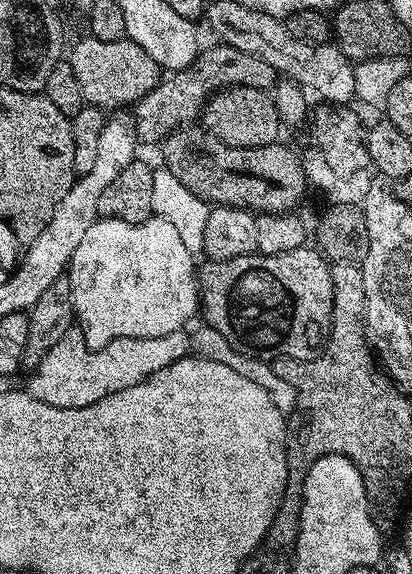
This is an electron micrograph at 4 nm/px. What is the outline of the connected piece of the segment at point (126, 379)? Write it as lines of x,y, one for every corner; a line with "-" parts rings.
177,330
155,338
117,338
103,350
88,352
85,345
80,344
79,335
71,332
42,357
31,373
34,375
28,389
36,400
44,400
44,404
56,404
56,408
84,408
140,384
140,380
160,372
160,368
168,368
168,364
187,357
189,348
189,337

